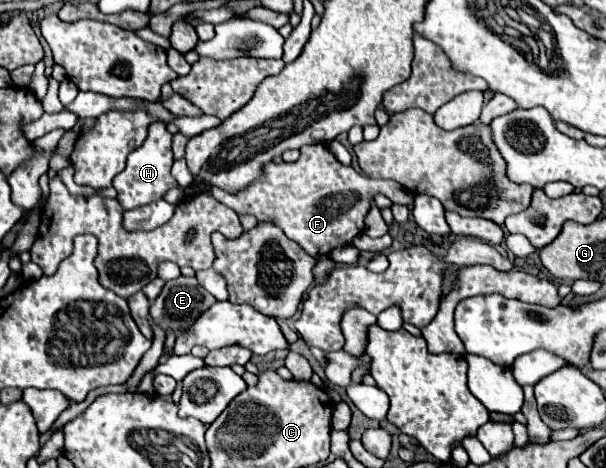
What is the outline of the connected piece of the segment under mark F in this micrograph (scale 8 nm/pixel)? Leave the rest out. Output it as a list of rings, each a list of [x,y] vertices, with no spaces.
[[[316,142],[310,146],[302,146],[302,156],[300,160],[296,160],[294,164],[286,164],[286,162],[270,162],[270,166],[266,168],[266,178],[254,182],[254,186],[250,186],[250,190],[242,190],[242,194],[226,194],[224,190],[214,188],[212,196],[226,204],[228,208],[232,208],[238,216],[242,214],[250,214],[254,216],[258,222],[272,222],[274,226],[282,228],[284,234],[294,240],[296,244],[300,244],[314,260],[314,284],[324,284],[330,276],[330,272],[334,270],[336,262],[330,258],[330,252],[334,248],[342,248],[348,246],[358,234],[364,232],[364,218],[366,212],[370,210],[370,200],[376,194],[384,194],[388,196],[394,204],[404,204],[410,206],[414,202],[414,194],[410,190],[406,190],[404,186],[400,186],[394,180],[374,180],[374,178],[366,178],[360,176],[352,166],[342,166],[334,154],[328,148],[328,142]]]

